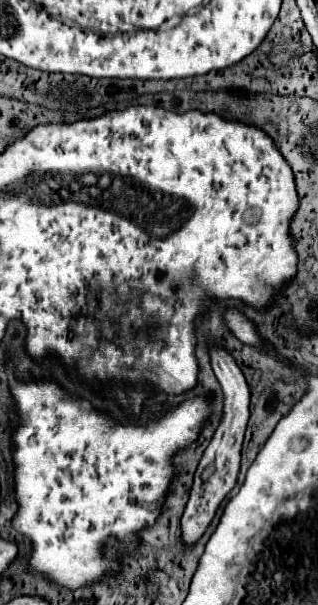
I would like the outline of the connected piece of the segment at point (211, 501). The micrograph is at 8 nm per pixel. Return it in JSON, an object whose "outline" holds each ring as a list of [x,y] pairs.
{"outline":[[[213,349],[211,363],[213,363],[215,377],[221,383],[221,389],[225,395],[225,405],[223,405],[223,419],[221,419],[209,447],[205,449],[197,471],[195,471],[191,497],[187,501],[187,507],[185,507],[185,513],[181,519],[183,541],[187,545],[193,545],[203,535],[203,531],[215,517],[215,511],[219,509],[221,501],[235,487],[237,473],[239,473],[239,461],[241,461],[243,435],[245,435],[245,427],[247,427],[247,419],[249,419],[249,387],[245,383],[241,369],[235,365],[233,357],[229,357],[229,353],[225,349]]]}

